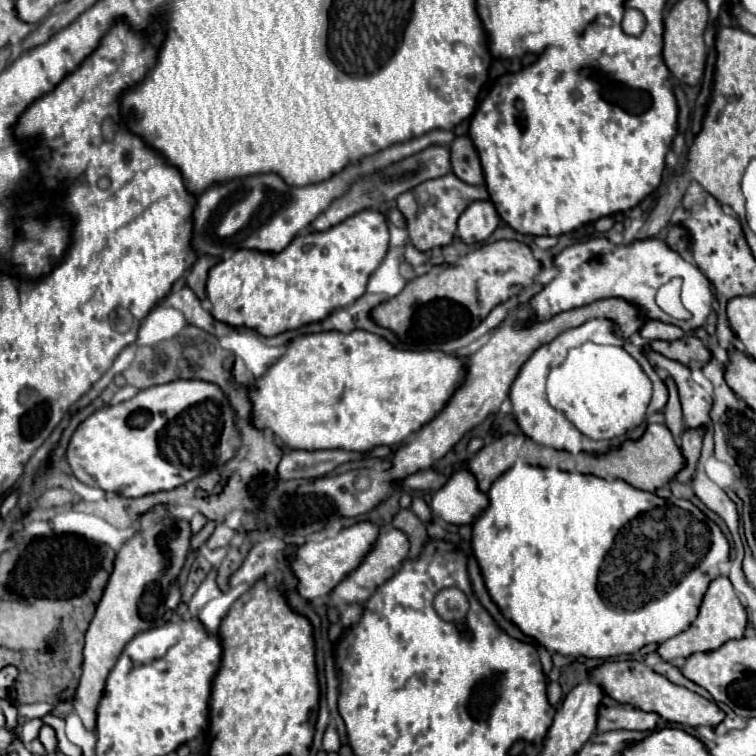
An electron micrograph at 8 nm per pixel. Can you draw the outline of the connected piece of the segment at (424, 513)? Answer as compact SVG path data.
M414 496L412 498L411 510L420 517L422 523L428 523L430 521L430 507L420 497Z

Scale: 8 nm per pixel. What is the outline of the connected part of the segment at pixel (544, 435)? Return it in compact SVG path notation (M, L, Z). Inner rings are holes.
M590 319L578 327L572 327L564 333L560 333L556 339L552 339L550 343L538 347L530 359L520 367L514 383L510 385L510 403L512 403L512 415L518 423L518 427L522 429L522 433L526 437L530 437L534 443L538 445L546 445L546 447L554 447L554 449L564 449L564 451L570 451L570 453L580 453L582 451L590 451L590 453L606 453L608 449L612 447L618 447L616 443L608 443L608 441L594 441L586 435L582 435L580 439L580 433L578 429L574 429L574 425L570 425L570 421L566 421L566 417L562 417L562 413L558 413L548 401L546 401L546 377L550 373L550 369L554 365L560 365L564 363L568 351L572 347L578 347L586 341L592 341L592 343L600 343L600 345L618 345L618 347L624 347L638 363L640 367L644 369L644 373L650 377L652 381L652 399L650 399L650 405L648 405L648 413L660 413L662 407L666 405L666 387L662 385L662 379L658 379L658 375L654 373L652 365L648 363L648 359L642 355L642 351L626 341L622 341L616 333L614 333L614 323L608 321L608 319Z

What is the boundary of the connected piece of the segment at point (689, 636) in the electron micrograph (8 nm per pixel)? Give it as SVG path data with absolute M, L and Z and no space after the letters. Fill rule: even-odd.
M716 577L710 581L702 603L700 603L700 611L698 617L690 623L690 627L682 633L678 633L676 637L664 641L658 645L656 653L664 659L664 661L672 661L678 657L688 657L690 653L696 651L714 651L718 649L718 645L730 641L730 639L742 639L744 635L744 627L746 627L748 619L746 619L746 611L732 587L732 583L728 581L728 577Z

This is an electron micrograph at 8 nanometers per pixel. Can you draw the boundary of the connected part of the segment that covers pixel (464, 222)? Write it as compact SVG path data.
M474 201L470 203L458 219L458 239L462 243L484 241L500 223L500 217L492 201Z

